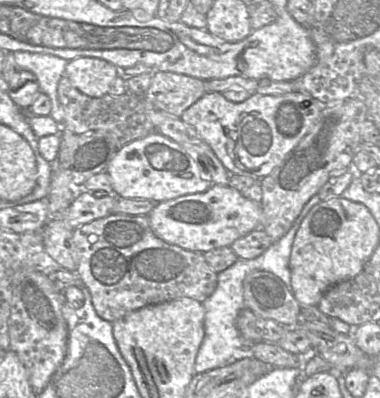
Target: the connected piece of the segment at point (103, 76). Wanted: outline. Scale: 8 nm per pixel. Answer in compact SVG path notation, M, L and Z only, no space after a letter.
M93 57L75 58L65 68L65 76L71 85L93 98L106 95L112 81L119 74L120 70L113 64Z

